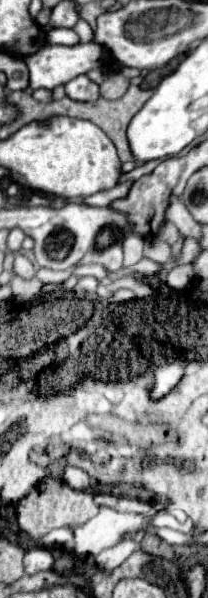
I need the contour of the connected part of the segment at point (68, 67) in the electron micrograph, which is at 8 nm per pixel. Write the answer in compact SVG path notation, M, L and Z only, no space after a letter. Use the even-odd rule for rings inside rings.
M79 43L73 47L43 45L23 61L29 67L31 89L55 89L99 67L105 61L105 51L95 43Z

